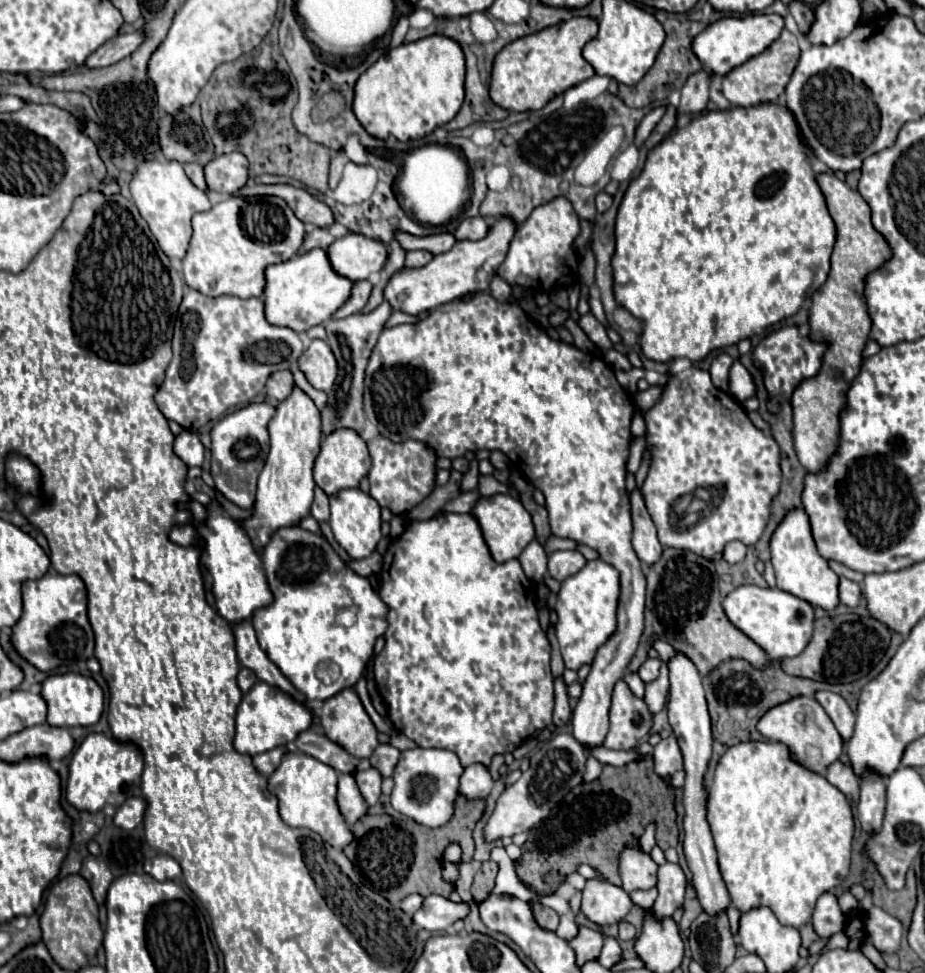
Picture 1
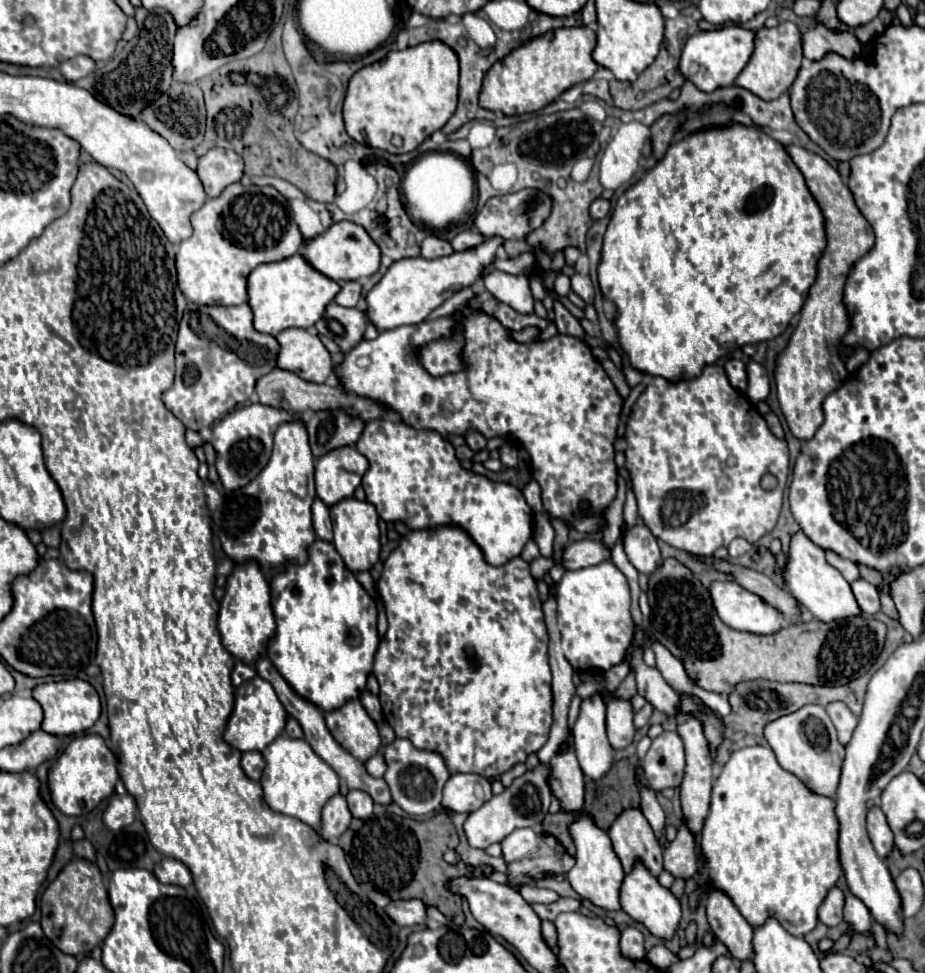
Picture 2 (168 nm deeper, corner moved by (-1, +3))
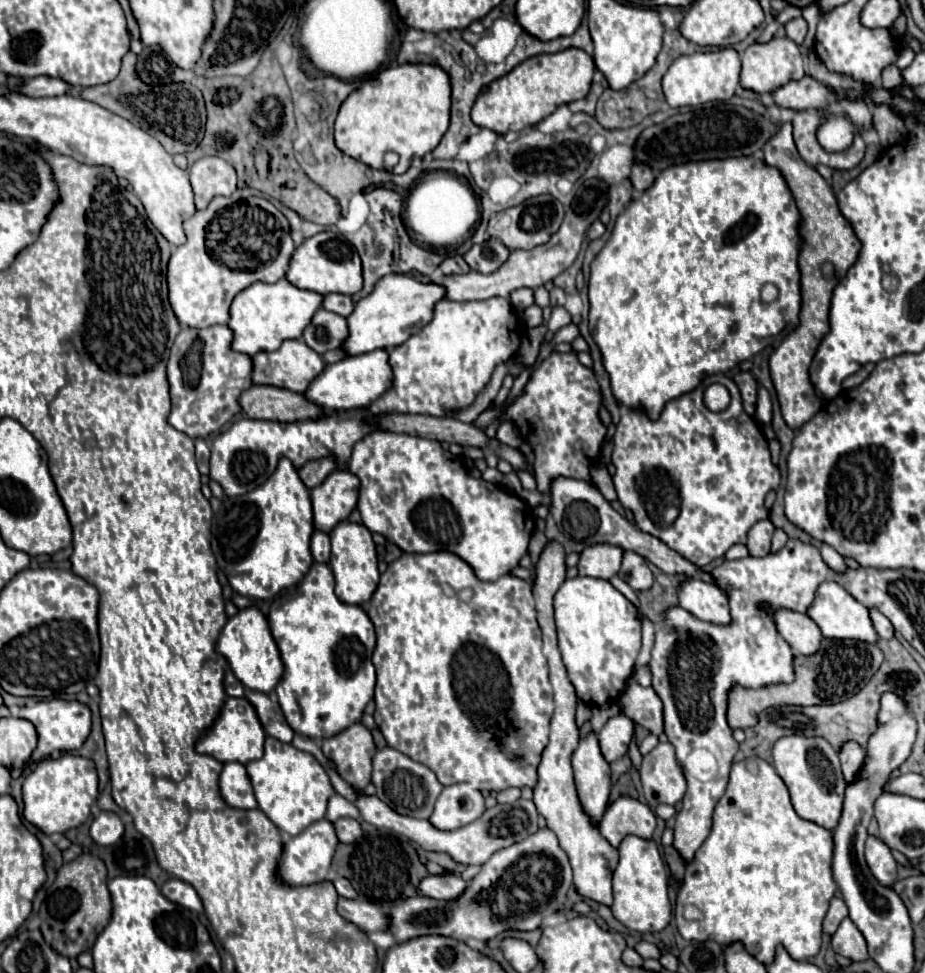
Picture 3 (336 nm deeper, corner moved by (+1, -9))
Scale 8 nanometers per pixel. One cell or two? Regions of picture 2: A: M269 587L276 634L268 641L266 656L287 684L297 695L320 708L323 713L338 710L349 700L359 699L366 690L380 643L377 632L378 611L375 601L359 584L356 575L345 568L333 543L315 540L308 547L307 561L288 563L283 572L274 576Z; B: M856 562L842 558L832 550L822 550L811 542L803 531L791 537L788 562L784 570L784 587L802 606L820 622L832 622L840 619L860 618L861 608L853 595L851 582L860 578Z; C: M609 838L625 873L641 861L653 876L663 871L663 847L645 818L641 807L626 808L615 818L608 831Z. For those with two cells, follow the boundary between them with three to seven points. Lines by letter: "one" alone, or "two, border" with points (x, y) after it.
A: one
B: two, border (825, 551), (825, 558), (849, 583)
C: one

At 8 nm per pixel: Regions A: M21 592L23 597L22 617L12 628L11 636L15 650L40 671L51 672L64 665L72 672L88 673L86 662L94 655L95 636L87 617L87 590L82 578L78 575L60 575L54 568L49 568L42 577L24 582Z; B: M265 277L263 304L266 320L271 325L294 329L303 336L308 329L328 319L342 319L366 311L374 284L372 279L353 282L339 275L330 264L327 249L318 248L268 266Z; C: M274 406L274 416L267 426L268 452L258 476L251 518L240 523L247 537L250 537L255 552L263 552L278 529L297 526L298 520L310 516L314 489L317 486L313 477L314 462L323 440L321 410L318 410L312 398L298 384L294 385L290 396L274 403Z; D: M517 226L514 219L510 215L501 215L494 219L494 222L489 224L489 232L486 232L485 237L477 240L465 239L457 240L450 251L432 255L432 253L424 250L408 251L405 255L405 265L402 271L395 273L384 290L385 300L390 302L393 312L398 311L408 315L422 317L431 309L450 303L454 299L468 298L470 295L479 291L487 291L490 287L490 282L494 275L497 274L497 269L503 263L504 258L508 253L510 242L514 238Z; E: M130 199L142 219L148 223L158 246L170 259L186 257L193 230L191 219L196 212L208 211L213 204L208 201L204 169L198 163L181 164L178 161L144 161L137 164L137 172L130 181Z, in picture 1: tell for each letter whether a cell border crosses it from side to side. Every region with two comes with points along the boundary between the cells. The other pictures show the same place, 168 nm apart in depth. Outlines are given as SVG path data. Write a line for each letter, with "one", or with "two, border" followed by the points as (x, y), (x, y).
A: one
B: two, border (353, 282), (350, 296), (332, 314), (333, 317)
C: one
D: two, border (433, 255), (422, 266), (404, 268)
E: two, border (183, 164), (182, 167), (185, 175), (206, 194)

